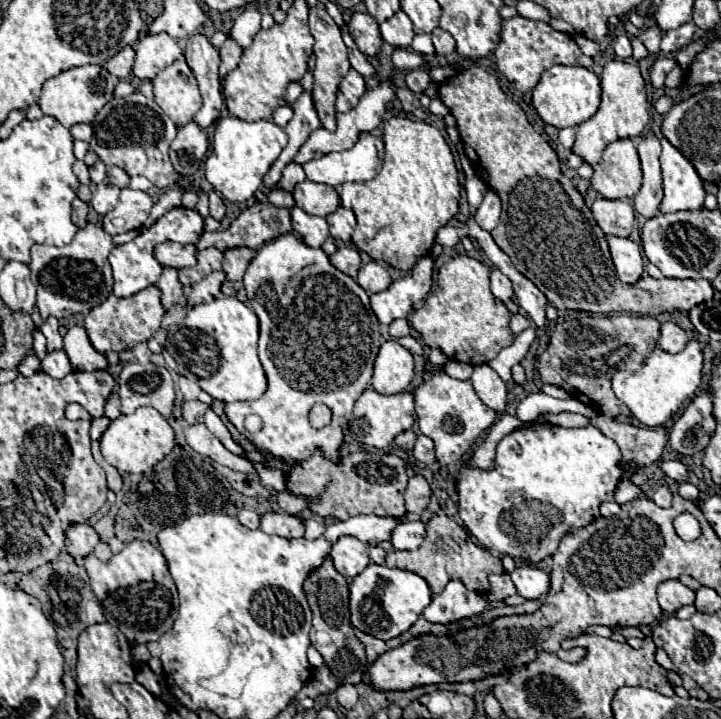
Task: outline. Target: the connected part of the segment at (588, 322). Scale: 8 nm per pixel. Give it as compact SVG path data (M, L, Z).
M618 314L618 316L580 316L562 320L556 324L550 344L546 352L538 358L538 370L542 374L542 382L556 384L564 388L572 398L584 402L586 406L594 408L598 414L606 416L630 416L630 410L626 404L622 404L616 394L612 392L610 380L618 370L638 370L644 360L652 354L660 338L660 322L652 316L632 316L632 314Z

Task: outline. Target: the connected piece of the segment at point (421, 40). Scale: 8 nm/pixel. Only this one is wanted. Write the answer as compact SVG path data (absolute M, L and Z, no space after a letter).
M420 34L415 35L410 48L422 56L430 56L430 54L435 53L434 46L432 46L432 40L430 40L430 35Z

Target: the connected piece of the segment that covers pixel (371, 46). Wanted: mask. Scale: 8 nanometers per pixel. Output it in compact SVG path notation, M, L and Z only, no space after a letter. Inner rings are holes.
M354 12L348 20L348 30L362 54L366 56L378 54L382 36L378 30L378 22L368 12Z

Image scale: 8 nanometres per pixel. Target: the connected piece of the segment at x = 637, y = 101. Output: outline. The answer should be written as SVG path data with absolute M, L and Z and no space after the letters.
M622 60L608 62L604 66L600 80L602 80L602 104L590 120L578 124L576 140L572 144L572 152L578 154L590 166L596 166L600 162L602 152L610 142L616 142L620 138L640 136L644 126L650 120L650 110L648 110L646 90L644 90L644 78L642 78L638 66L622 64Z

